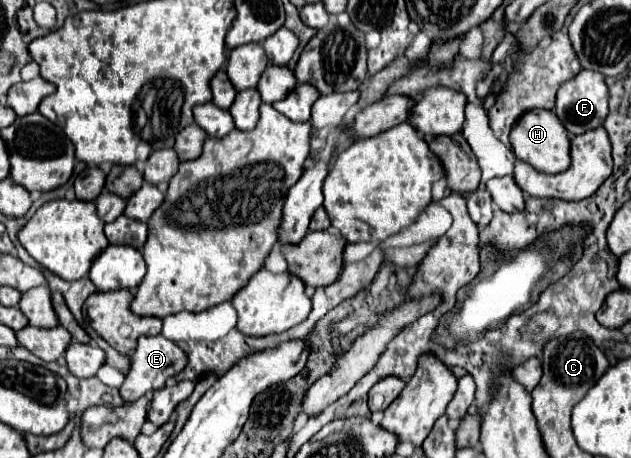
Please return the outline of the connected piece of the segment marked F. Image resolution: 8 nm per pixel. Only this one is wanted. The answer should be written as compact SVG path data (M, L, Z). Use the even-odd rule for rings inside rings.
M580 70L574 78L570 78L568 82L560 86L556 94L554 112L570 136L578 136L578 134L584 134L588 130L602 126L608 114L608 86L604 82L604 76L596 74L594 70Z

